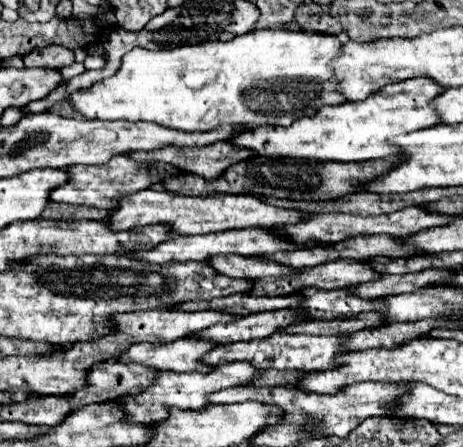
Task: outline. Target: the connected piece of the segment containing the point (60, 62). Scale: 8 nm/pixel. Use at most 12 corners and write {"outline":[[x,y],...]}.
{"outline":[[65,46],[23,56],[27,68],[63,68],[73,60]]}

